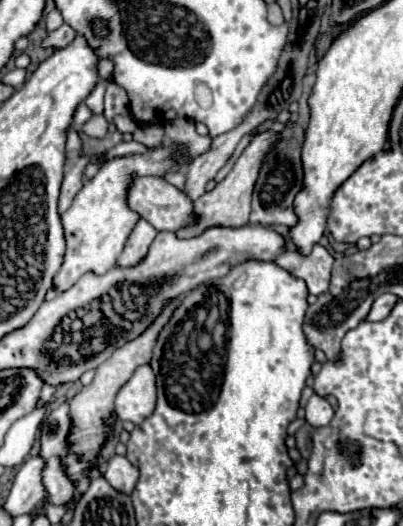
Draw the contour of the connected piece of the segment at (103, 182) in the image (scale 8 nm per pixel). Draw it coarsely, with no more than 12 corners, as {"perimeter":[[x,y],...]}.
{"perimeter":[[169,144],[115,158],[61,214],[67,250],[53,288],[111,270],[141,218],[133,176],[179,166]]}

